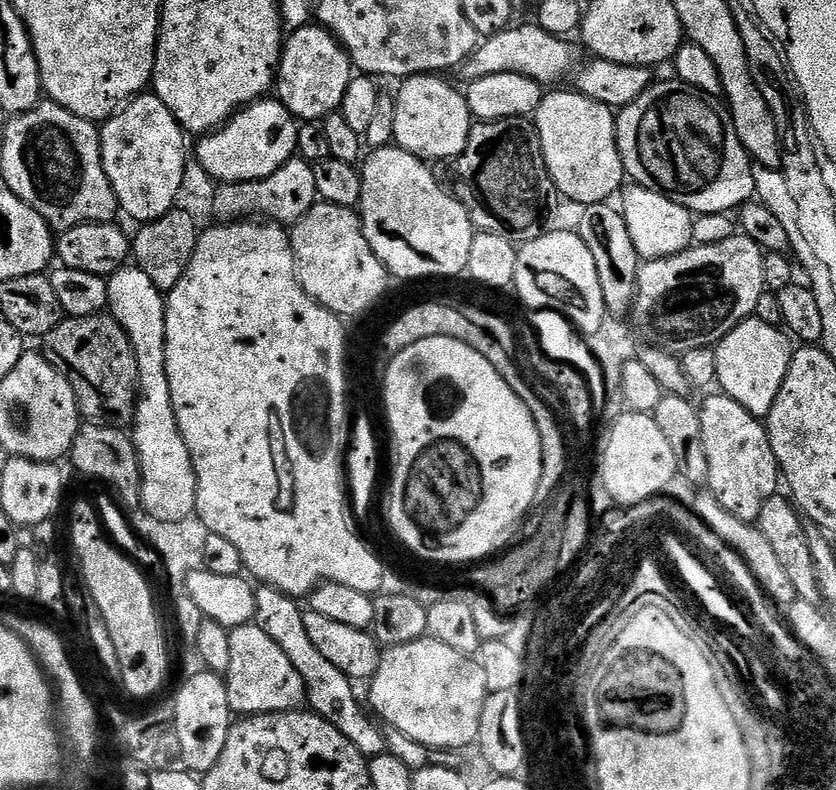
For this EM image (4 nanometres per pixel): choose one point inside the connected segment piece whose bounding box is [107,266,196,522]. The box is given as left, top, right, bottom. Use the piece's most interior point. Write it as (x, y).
(167, 481)

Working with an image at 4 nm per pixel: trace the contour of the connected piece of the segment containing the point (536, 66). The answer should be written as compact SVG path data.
M537 23L514 24L506 30L500 31L483 39L474 54L466 58L458 69L458 75L464 82L471 82L490 74L516 73L539 82L541 86L552 86L554 82L564 79L573 73L577 67L578 50L569 39L550 35L548 31Z

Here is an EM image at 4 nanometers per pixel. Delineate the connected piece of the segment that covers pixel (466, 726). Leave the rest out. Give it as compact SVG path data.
M437 640L408 641L381 651L370 687L371 711L389 729L414 738L414 742L427 748L461 750L479 741L480 715L490 695L479 659Z

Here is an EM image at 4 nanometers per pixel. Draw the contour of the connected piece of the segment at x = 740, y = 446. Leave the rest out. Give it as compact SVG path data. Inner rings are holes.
M723 394L708 396L699 405L702 447L706 449L707 491L735 518L755 525L762 514L762 506L777 495L782 484L780 464L770 446L768 429L761 417L750 414L746 406L738 406L734 398Z

